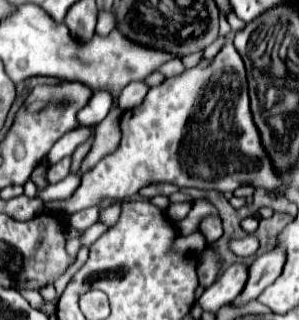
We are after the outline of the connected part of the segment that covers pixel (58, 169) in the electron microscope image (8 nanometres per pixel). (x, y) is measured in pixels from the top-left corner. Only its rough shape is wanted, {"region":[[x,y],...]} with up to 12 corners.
{"region":[[71,155],[51,165],[45,173],[47,183],[59,183],[59,177],[69,175]]}

